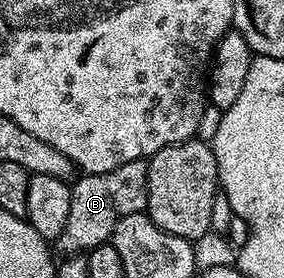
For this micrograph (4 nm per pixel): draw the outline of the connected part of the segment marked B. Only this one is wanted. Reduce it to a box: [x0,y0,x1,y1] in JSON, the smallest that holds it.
[57,160,148,257]

